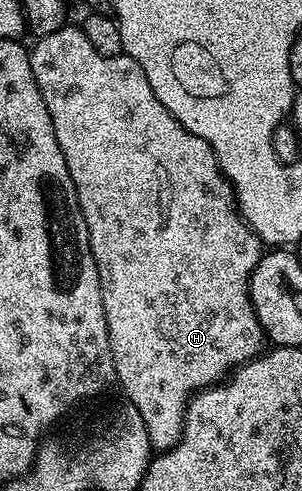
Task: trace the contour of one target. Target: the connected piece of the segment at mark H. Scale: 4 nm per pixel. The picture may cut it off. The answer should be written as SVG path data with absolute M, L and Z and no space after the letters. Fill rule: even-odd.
M74 24L60 28L60 32L52 32L52 36L39 38L33 44L35 46L30 50L32 76L36 76L36 84L40 88L40 96L44 96L48 116L52 116L56 144L60 144L60 152L64 152L64 160L76 188L84 224L88 224L88 240L100 276L104 316L114 357L114 377L117 385L122 385L122 390L126 393L125 401L134 406L144 419L144 428L148 428L151 447L158 452L170 450L182 434L182 422L186 419L186 406L191 398L199 390L221 383L239 366L258 357L263 349L262 326L256 320L250 303L250 277L256 264L262 259L264 243L243 220L238 204L234 201L234 190L230 181L222 175L214 149L204 140L200 140L200 136L192 136L192 132L188 132L188 128L179 124L176 116L172 116L172 112L168 112L168 108L164 108L164 104L156 100L152 84L148 84L148 76L144 76L144 68L140 68L136 60L132 60L125 52L114 58L100 56L100 52L96 52L96 48L88 44L88 36L84 36L84 32Z

